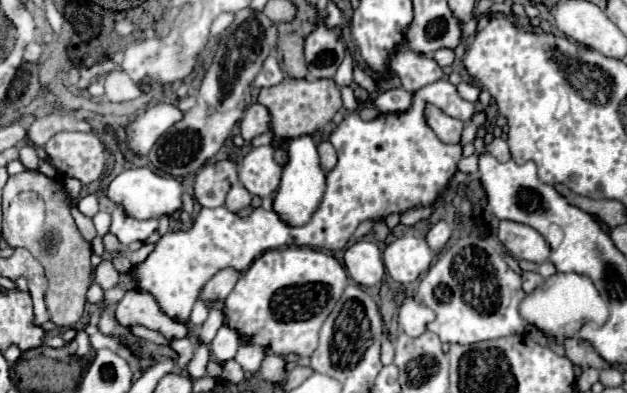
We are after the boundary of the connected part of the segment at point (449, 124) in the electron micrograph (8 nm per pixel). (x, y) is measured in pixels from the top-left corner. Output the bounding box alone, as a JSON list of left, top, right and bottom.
[426,106,464,144]

